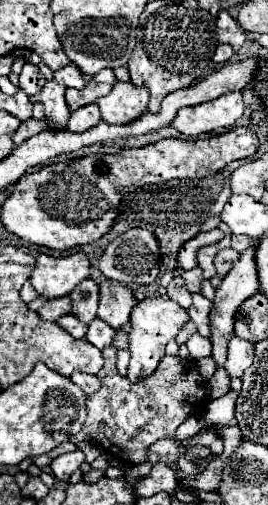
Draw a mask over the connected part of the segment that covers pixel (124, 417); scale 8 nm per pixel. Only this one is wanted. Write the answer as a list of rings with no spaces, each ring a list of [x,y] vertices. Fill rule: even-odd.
[[[112,345],[102,349],[104,367],[98,371],[102,383],[100,391],[86,397],[88,417],[80,433],[72,435],[72,443],[90,441],[102,453],[116,457],[128,465],[140,465],[148,459],[148,449],[158,439],[172,439],[176,429],[190,417],[200,413],[210,401],[206,379],[198,373],[194,361],[184,361],[180,355],[166,355],[158,369],[136,383],[120,377],[116,371],[116,349]]]

